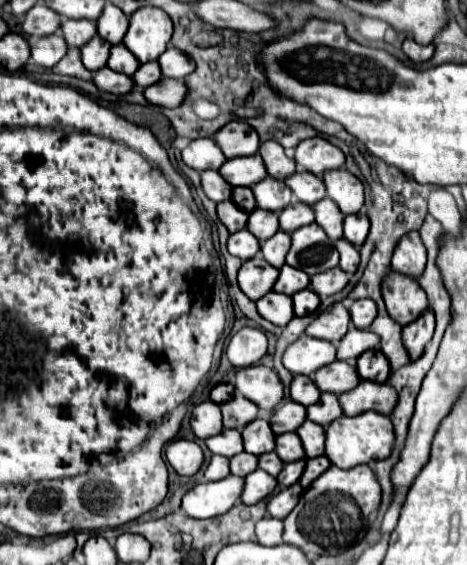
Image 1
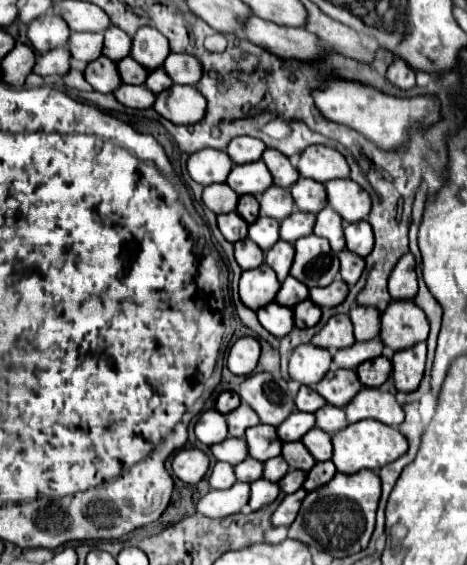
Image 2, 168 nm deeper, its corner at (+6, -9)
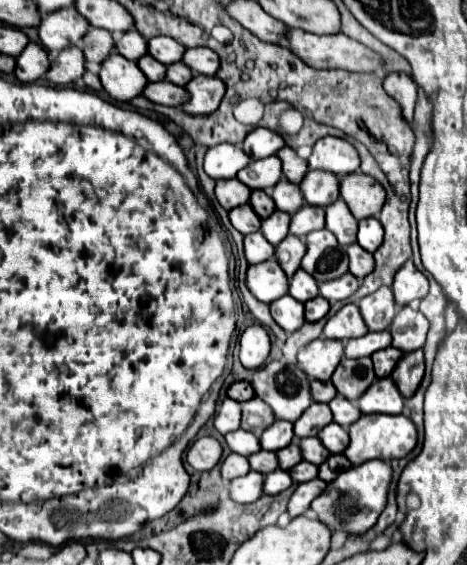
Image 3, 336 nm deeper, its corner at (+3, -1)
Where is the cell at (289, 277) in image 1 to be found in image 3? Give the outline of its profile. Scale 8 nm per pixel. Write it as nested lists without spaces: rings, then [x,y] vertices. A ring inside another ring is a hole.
[[[297,270],[295,276],[291,278],[291,286],[289,286],[289,294],[299,300],[299,302],[307,302],[315,296],[319,296],[319,286],[315,282],[315,278],[311,274],[307,274],[305,270]]]

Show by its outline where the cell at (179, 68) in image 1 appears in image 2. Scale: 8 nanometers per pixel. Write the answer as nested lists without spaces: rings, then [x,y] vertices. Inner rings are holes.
[[[168,54],[162,68],[172,78],[174,84],[190,84],[190,86],[194,86],[202,76],[200,62],[190,54]]]

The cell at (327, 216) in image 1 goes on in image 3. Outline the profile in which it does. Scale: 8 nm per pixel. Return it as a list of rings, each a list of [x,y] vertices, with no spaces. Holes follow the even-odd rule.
[[[339,198],[331,206],[325,208],[327,214],[327,230],[331,230],[341,246],[351,246],[357,242],[357,220],[353,218],[349,206]]]

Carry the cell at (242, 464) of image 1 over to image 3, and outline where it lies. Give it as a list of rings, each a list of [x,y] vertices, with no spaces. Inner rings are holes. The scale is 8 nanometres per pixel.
[[[259,450],[257,454],[249,456],[249,464],[253,470],[261,472],[261,474],[269,474],[273,470],[279,468],[279,460],[275,452],[267,452],[267,450]]]

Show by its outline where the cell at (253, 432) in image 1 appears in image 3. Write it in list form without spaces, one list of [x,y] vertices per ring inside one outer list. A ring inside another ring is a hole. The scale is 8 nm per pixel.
[[[277,420],[273,426],[263,430],[263,434],[261,434],[263,450],[277,452],[277,450],[285,448],[291,440],[293,440],[293,424],[283,422],[283,420]]]

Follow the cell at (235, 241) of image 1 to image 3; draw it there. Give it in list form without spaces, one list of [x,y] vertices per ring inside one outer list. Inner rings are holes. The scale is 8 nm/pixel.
[[[253,232],[245,236],[245,256],[249,264],[259,264],[269,260],[275,254],[273,244],[267,242],[267,238],[261,232]]]

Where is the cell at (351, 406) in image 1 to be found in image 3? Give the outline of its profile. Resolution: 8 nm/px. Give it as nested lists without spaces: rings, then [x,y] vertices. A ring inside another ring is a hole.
[[[391,376],[377,378],[357,400],[357,406],[363,414],[401,414],[403,396]]]

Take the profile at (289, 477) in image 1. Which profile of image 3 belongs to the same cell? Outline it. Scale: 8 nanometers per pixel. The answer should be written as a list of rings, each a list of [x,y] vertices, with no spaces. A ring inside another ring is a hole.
[[[305,460],[299,462],[299,466],[293,466],[293,468],[289,470],[293,482],[299,482],[299,484],[317,478],[317,472],[319,472],[319,468],[317,468],[315,464],[311,464],[311,462],[305,462]]]

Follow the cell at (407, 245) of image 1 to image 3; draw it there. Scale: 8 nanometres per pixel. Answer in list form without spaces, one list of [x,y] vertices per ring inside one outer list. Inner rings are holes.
[[[407,262],[407,266],[403,266],[399,270],[399,274],[395,274],[395,282],[391,288],[395,292],[397,308],[403,308],[403,306],[409,306],[411,302],[427,296],[429,280],[425,278],[425,274],[421,274],[415,268],[413,262]]]

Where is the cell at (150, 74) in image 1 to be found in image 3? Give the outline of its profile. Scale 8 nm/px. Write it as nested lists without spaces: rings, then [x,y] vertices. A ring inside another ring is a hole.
[[[175,62],[175,64],[167,66],[167,80],[171,80],[173,84],[185,86],[191,78],[193,78],[193,72],[183,62]]]

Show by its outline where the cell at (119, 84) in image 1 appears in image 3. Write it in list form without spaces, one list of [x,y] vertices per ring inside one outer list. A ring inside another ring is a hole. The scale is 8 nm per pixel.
[[[163,80],[163,82],[149,82],[147,88],[143,90],[143,94],[155,102],[155,104],[163,104],[163,106],[175,106],[175,108],[181,108],[187,98],[189,98],[189,92],[181,86],[175,86],[173,82],[169,80]]]

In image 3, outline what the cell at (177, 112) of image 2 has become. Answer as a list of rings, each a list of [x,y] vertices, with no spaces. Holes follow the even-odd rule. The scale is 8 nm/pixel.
[[[195,76],[185,88],[191,100],[183,104],[183,110],[189,114],[211,114],[225,96],[225,82],[219,82],[217,76]]]

